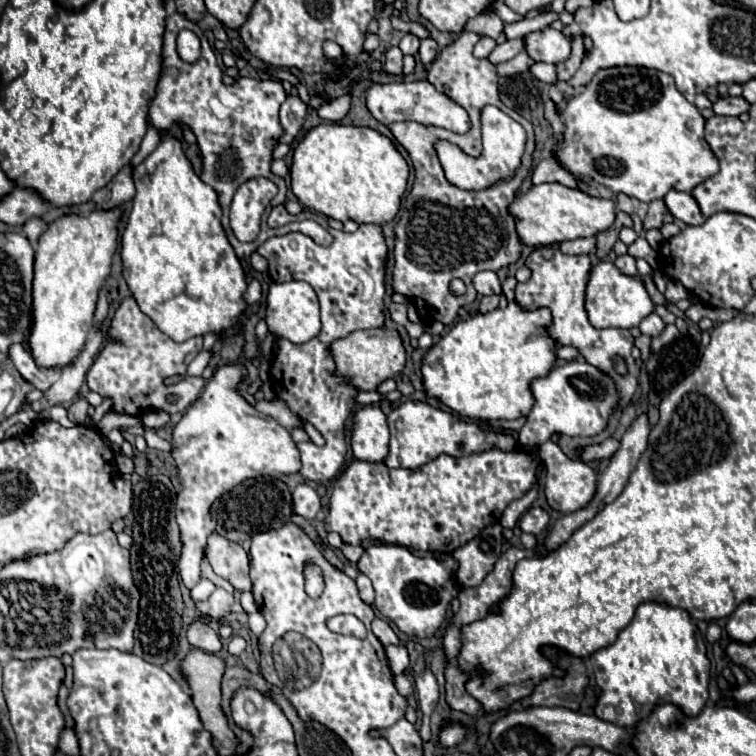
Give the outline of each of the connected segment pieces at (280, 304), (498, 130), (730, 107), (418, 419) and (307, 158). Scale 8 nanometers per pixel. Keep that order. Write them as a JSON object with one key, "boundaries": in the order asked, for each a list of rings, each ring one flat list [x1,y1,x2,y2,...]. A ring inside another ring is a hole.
{"boundaries":[[[290,281,290,283,272,283,266,299,264,321,268,325,268,333,278,339,288,339,292,343,306,343,320,333,320,311,318,297,308,283]],[[484,107,482,109,482,143,484,143,484,151,478,159,472,159,469,163,469,156,461,150,457,152,444,152,444,156,439,156,440,163,446,173,446,179,460,187,460,189,468,189,468,191,480,191,504,177,510,177,518,165,520,165,520,157,524,153,524,143,526,143,526,131,520,123,516,123,512,117,508,117,506,113,502,113,498,107]],[[720,97,714,105,712,105,716,115,732,115,738,117,740,113,750,109,750,103,746,103,742,97]],[[406,401,398,405,388,415,388,427,390,427,390,451,384,463,392,469,398,469,398,467,418,469,442,453,452,457,462,457,474,451,486,451,486,447,502,447,504,451,518,449,518,443,512,435,504,435,504,433,496,435,492,431,490,433,482,431,476,423,466,423,454,417,452,413,434,409,418,401]],[[320,123,306,131,296,149,292,151,290,165,290,189,302,207,316,213,324,213,330,219,338,221,356,221,356,223,386,223,392,221,400,209,400,199,406,191,408,165,404,157,396,151,392,141,374,129,368,127,346,127,340,123]]]}

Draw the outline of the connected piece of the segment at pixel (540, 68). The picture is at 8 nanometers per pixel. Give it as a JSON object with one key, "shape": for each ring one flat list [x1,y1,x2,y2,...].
{"shape":[[537,62,530,68,530,72,537,79,548,84,552,84,557,80,556,66,554,64]]}

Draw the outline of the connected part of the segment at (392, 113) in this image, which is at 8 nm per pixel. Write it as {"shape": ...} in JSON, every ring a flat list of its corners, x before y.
{"shape":[[428,81,412,83,374,83,366,89,366,107,380,123,388,125,394,121,416,121,422,125,442,127,454,133,466,133,470,129,468,115,456,103,450,103,446,95,438,93]]}

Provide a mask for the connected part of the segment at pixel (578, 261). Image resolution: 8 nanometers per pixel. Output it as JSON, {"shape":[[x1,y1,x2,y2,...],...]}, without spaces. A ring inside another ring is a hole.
{"shape":[[538,247,530,253,526,259,526,265,532,269,532,277,528,283,518,283,516,285,516,303,524,311,534,311,540,307,548,307,552,313,552,323,544,327,544,333,554,341,554,347,576,347,580,355,586,359,586,363,594,365,598,371,610,375,616,383,618,389,618,409,624,409,638,387,638,375,640,367,636,365,634,357,630,355,634,337,630,335,628,329,596,329,588,323,586,311,584,311,584,289,586,289,586,279,592,267,592,261,588,255,564,255,558,251,558,247],[620,355,626,359,630,371,626,377,618,375,612,369,612,357]]}

